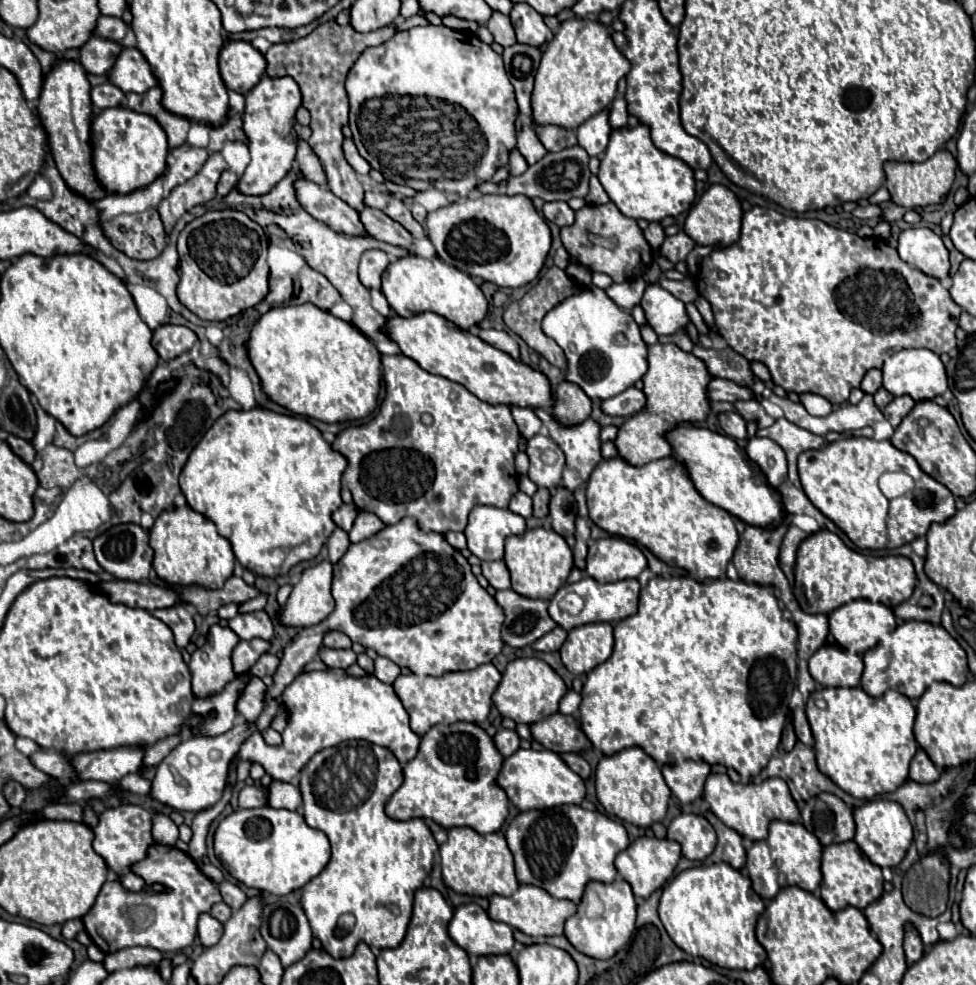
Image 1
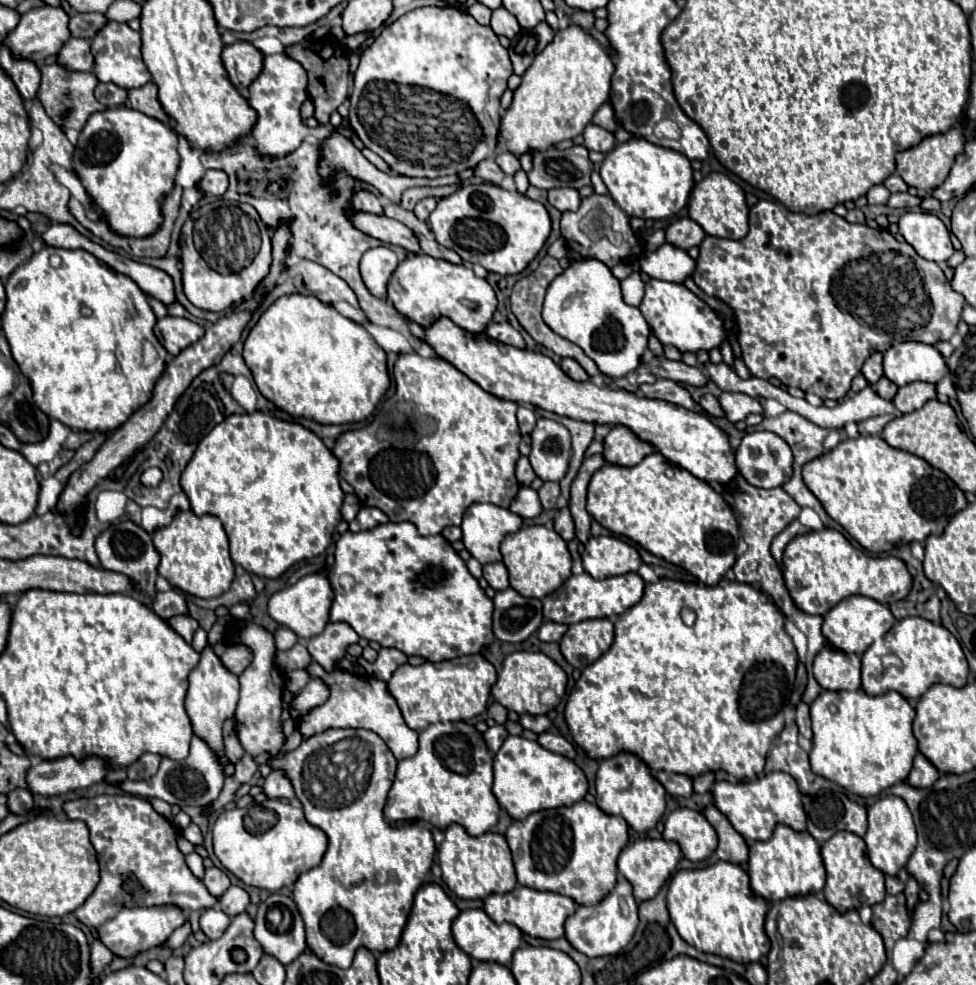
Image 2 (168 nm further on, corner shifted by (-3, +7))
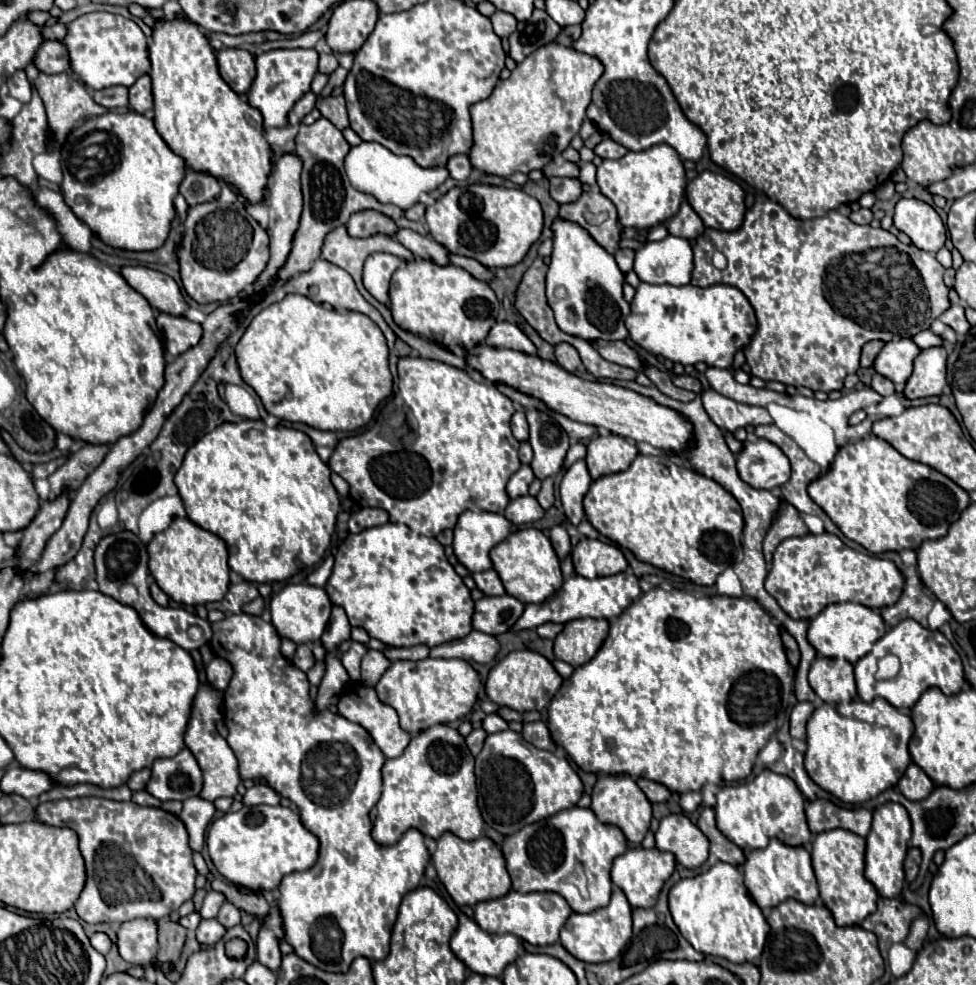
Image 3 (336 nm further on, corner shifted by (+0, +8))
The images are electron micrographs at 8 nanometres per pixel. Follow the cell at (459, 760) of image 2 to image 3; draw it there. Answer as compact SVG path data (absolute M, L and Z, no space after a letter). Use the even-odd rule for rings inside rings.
M435 725L411 739L405 753L397 759L387 759L383 765L383 793L373 823L373 837L377 843L397 843L401 835L415 827L423 835L439 839L445 831L471 841L481 837L483 817L477 805L475 757L467 749L465 737L449 727Z

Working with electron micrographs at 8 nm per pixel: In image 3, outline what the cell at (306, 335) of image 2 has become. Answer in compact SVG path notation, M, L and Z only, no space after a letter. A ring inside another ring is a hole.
M285 295L283 301L273 303L273 305L265 307L263 311L259 311L253 317L253 321L249 323L249 327L245 329L241 341L235 347L235 353L237 353L237 363L239 363L239 371L241 371L243 381L255 389L255 393L263 401L265 409L271 415L275 415L277 419L283 419L283 421L293 421L293 423L299 421L299 423L307 423L307 425L311 425L315 429L323 429L323 431L353 431L357 427L363 427L365 423L369 423L373 413L375 413L375 409L377 409L377 405L387 400L387 397L393 394L393 377L391 371L389 371L389 363L387 363L389 349L387 349L385 337L379 331L379 327L371 319L367 319L367 315L363 315L363 313L349 311L349 313L341 315L337 311L325 309L323 305L313 303L305 295Z

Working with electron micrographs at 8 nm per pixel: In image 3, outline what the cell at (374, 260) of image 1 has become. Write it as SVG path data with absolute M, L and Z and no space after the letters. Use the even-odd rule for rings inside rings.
M371 253L363 267L365 289L383 305L389 305L389 279L399 267L399 259L389 253Z

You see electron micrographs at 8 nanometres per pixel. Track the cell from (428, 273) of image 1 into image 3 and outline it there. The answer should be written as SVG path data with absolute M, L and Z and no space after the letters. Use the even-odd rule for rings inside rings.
M429 259L403 263L391 277L389 299L389 309L399 327L439 345L459 345L463 349L485 341L499 311L499 301L485 281L471 277L461 267L437 265Z

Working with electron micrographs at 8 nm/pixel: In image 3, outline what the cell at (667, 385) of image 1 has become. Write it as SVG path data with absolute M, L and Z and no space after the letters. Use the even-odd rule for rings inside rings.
M599 435L587 445L587 467L593 479L609 473L625 471L633 459L637 457L639 449L633 441L619 437L619 435Z

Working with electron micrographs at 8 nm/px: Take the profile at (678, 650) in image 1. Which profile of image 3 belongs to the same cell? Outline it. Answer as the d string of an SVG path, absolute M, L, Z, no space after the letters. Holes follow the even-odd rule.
M653 587L651 591L643 593L627 611L623 611L609 629L609 635L597 655L577 667L571 677L563 679L561 689L555 693L551 705L549 705L549 731L557 745L565 747L569 757L589 773L611 773L619 775L625 773L633 779L647 777L651 781L663 783L675 793L687 793L701 789L707 783L731 783L741 781L749 777L753 771L757 753L765 747L769 737L777 731L777 711L781 707L781 695L785 689L793 689L793 679L789 673L789 661L785 655L785 647L781 641L779 627L771 621L771 615L761 609L761 605L755 599L745 597L727 597L727 595L713 595L713 597L695 597L691 593L681 593L677 589L665 591L661 587ZM681 621L687 627L685 635L681 629Z

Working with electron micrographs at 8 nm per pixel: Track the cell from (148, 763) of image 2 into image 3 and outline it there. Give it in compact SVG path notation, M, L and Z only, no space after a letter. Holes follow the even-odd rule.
M139 769L139 771L135 771L135 773L129 777L127 785L129 785L131 791L141 791L141 789L147 785L147 779L149 779L149 777L151 777L151 769Z

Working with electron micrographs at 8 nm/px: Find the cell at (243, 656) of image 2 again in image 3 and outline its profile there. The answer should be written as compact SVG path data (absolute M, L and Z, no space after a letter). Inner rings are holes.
M215 657L209 665L207 665L207 681L217 687L217 689L225 689L227 683L233 677L233 667L227 659L223 657Z

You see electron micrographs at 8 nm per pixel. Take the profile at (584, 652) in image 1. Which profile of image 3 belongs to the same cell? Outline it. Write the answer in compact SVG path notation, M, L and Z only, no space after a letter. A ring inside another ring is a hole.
M607 619L571 621L555 639L555 657L569 663L571 667L579 667L597 653L607 637L607 631Z

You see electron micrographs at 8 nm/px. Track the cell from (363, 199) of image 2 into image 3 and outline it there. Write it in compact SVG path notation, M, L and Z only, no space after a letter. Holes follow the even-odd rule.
M373 209L353 213L347 223L347 231L351 237L367 237L367 235L375 235L375 233L393 235L395 227L397 225L393 223L391 217L387 217L379 211L373 211Z

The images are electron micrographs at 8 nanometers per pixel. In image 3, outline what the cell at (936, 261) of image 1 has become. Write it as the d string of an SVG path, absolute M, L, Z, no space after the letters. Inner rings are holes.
M901 199L895 205L895 215L893 223L899 231L909 235L915 247L937 253L939 249L945 247L947 241L947 231L937 215L937 211L917 199Z

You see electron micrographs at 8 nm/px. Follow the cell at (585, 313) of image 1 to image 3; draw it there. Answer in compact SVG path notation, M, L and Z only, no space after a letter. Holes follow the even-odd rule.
M555 219L553 223L553 255L547 271L547 303L555 313L557 327L581 337L589 343L595 341L625 341L629 331L625 317L631 313L629 303L623 299L625 275L619 271L613 255L603 251L581 227Z

